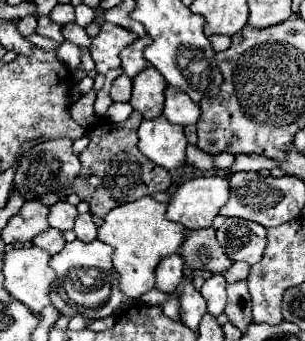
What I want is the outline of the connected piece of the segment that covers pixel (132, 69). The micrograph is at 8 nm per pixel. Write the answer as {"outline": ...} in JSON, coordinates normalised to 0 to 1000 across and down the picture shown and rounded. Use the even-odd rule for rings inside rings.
{"outline":[[[475,103],[475,109],[449,114],[443,126],[416,132],[416,138],[390,155],[397,196],[410,202],[410,214],[416,214],[423,226],[436,226],[443,214],[469,208],[469,196],[482,196],[482,173],[469,173],[469,138],[482,138],[482,126],[495,126],[495,114]]]}

